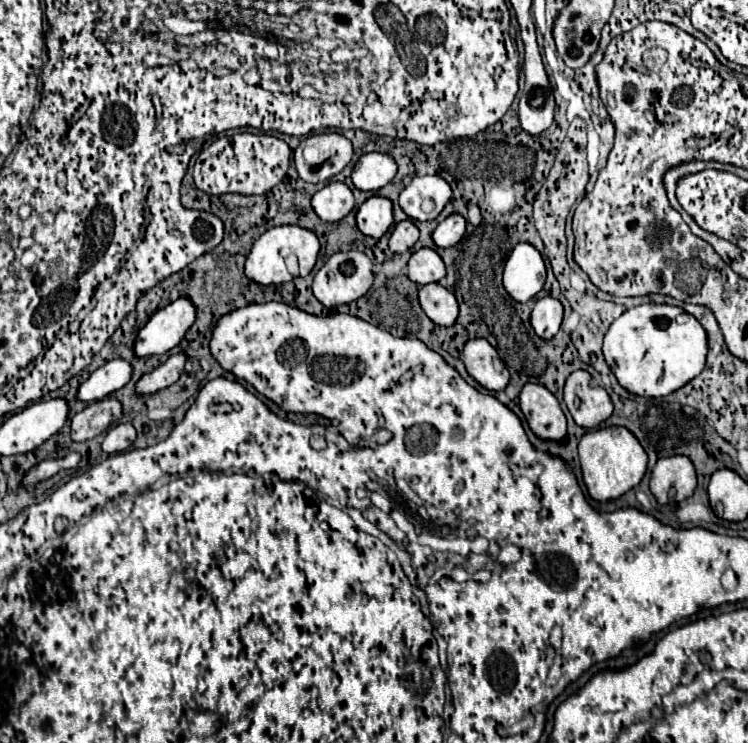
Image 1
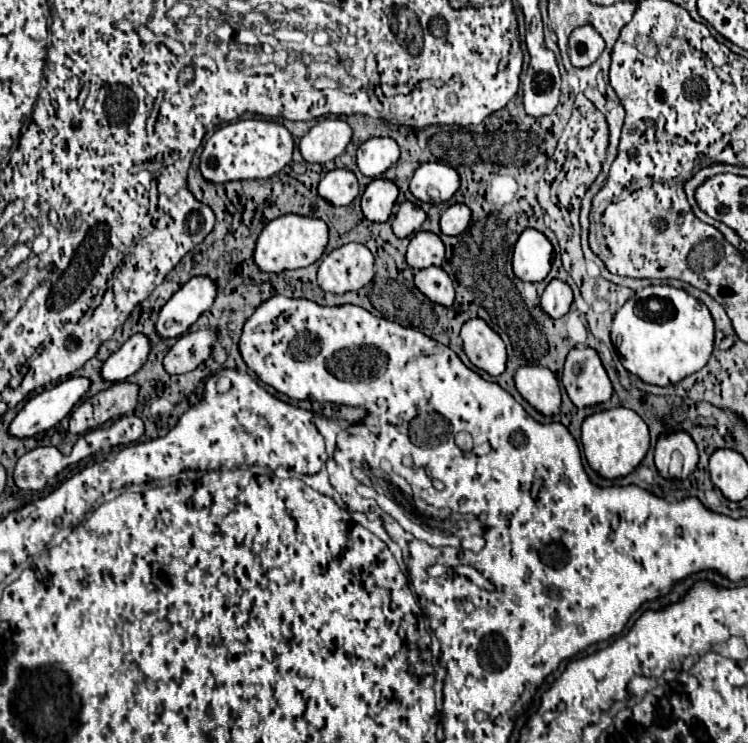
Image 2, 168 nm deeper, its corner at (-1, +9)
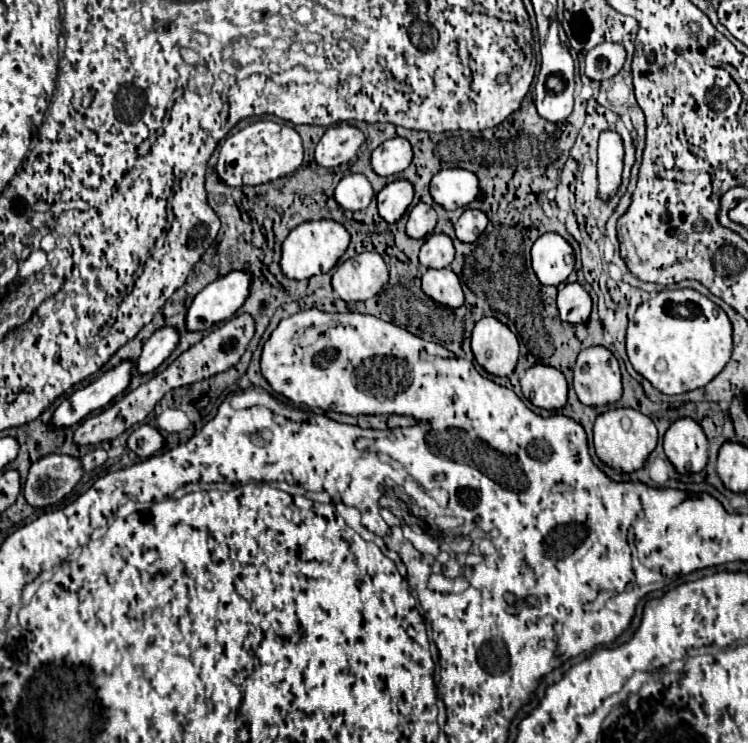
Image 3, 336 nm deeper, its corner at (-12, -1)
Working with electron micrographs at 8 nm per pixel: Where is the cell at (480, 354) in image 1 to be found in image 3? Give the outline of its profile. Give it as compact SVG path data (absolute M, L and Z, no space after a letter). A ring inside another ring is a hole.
M482 318L472 330L476 362L492 376L510 376L518 360L518 338L496 318Z

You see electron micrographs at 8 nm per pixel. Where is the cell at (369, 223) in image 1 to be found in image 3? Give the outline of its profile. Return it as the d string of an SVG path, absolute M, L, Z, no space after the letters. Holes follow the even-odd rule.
M396 180L388 186L384 186L376 200L378 200L378 214L388 222L394 224L402 218L402 214L408 210L414 198L414 188L408 180Z

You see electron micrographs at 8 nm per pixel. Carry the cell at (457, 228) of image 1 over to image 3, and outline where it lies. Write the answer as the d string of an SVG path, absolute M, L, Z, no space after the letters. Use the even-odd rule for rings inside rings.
M466 210L454 224L456 238L460 242L474 242L484 232L486 224L488 224L488 218L482 210Z

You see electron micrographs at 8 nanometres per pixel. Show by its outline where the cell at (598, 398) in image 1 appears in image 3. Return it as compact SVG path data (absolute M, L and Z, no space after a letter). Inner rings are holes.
M586 348L574 366L574 390L586 406L606 406L622 398L620 368L610 350Z

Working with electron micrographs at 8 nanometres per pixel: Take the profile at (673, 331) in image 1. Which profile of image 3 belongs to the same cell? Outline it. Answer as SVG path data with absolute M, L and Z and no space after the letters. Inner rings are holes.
M662 290L640 304L626 332L632 368L664 394L684 394L706 386L730 360L732 324L726 312L696 290Z

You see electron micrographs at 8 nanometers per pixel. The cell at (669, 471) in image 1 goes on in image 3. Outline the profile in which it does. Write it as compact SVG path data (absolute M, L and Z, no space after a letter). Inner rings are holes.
M680 418L664 434L664 452L678 474L686 464L692 464L692 472L698 474L708 462L708 440L694 420Z

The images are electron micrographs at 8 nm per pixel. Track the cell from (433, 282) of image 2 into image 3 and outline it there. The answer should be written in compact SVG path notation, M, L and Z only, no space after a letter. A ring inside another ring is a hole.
M450 268L426 270L422 276L422 290L438 304L460 308L464 304L464 292L458 276Z

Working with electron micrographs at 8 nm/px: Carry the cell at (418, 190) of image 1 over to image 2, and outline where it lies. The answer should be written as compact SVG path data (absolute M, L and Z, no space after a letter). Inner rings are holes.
M427 162L421 164L415 170L415 176L411 180L411 192L415 198L423 202L435 202L429 194L429 190L435 188L439 194L439 204L447 202L459 188L459 174L455 168L443 164L443 162Z

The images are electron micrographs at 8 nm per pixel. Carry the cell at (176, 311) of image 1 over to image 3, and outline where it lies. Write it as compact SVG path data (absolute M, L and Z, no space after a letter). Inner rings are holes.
M230 272L200 290L186 314L186 330L202 332L232 318L248 298L250 278L244 272Z

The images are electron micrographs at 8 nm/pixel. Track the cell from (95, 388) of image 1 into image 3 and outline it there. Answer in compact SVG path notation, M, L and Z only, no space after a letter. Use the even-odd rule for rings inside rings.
M174 328L156 330L142 348L142 354L136 362L136 372L138 374L154 372L174 352L176 344L178 344L178 332Z

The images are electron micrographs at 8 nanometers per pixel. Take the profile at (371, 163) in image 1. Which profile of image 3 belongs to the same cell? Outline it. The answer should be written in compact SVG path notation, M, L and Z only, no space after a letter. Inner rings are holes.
M390 138L372 152L372 168L378 176L394 176L412 162L412 148L406 138Z

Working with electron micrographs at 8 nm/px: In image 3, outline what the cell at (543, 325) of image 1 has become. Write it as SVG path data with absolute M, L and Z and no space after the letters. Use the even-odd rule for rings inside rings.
M568 282L558 292L558 312L562 322L570 322L570 324L586 322L590 316L590 310L592 310L592 298L580 284Z

